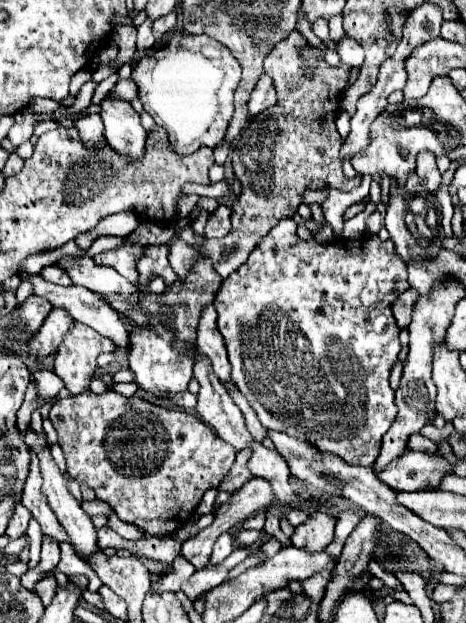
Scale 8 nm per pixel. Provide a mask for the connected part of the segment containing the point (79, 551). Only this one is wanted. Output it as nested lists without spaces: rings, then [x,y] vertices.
[[[28,432],[26,438],[24,438],[24,442],[26,442],[30,448],[34,448],[36,454],[38,454],[38,458],[40,458],[40,470],[42,470],[42,476],[44,476],[42,490],[44,490],[44,494],[48,496],[48,504],[50,504],[52,512],[56,514],[58,522],[62,524],[62,528],[64,528],[66,534],[70,536],[70,544],[72,544],[76,556],[78,556],[84,564],[92,566],[92,564],[90,564],[90,558],[92,558],[94,554],[100,552],[98,536],[96,536],[96,528],[94,528],[92,520],[86,516],[86,512],[80,508],[80,504],[70,496],[70,492],[68,492],[68,488],[66,488],[66,482],[64,482],[64,478],[62,478],[58,466],[54,464],[54,460],[52,460],[52,456],[50,456],[50,450],[48,450],[46,442],[44,442],[42,438],[38,438],[34,432]]]

